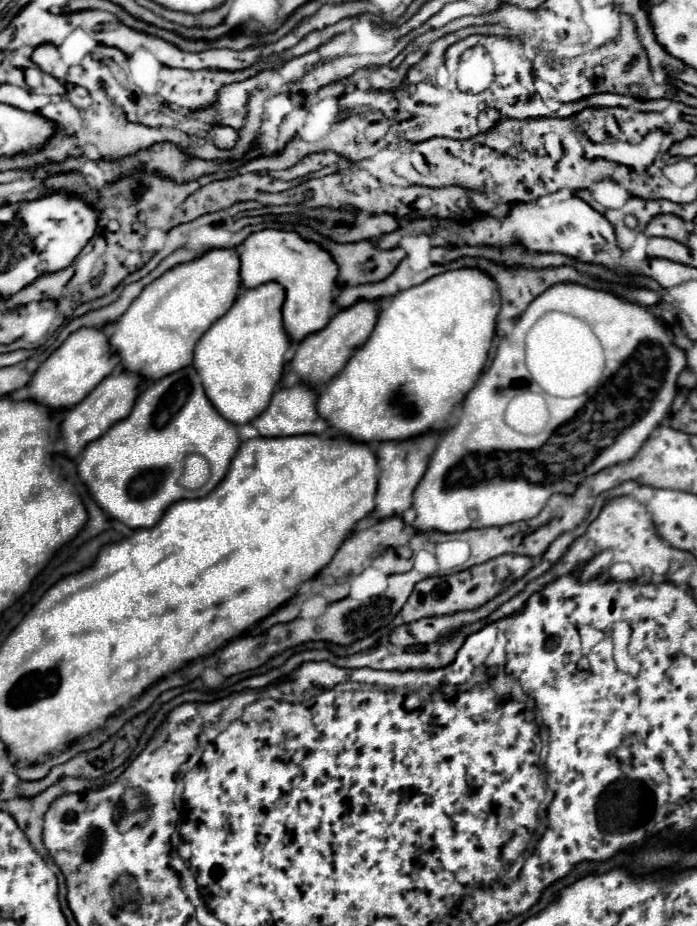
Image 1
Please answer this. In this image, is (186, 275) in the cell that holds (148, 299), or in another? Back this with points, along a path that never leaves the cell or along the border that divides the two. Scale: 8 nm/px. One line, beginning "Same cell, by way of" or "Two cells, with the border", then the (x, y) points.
Same cell, by way of (167, 286)

